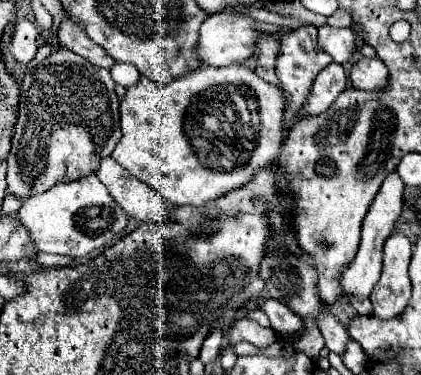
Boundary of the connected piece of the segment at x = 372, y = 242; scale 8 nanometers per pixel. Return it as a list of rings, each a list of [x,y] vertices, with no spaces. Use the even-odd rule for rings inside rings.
[[[396,172],[388,174],[388,178],[384,180],[380,192],[376,194],[366,218],[364,218],[364,224],[362,224],[362,242],[360,242],[360,250],[356,254],[356,258],[352,260],[352,264],[344,270],[342,278],[340,278],[340,286],[344,290],[344,298],[350,302],[350,298],[358,298],[358,300],[364,300],[370,296],[372,288],[376,286],[378,278],[380,278],[380,270],[382,270],[382,246],[384,246],[384,240],[392,234],[392,228],[394,228],[394,222],[396,218],[400,216],[402,212],[402,192],[404,192],[404,184],[400,180],[400,176]]]

